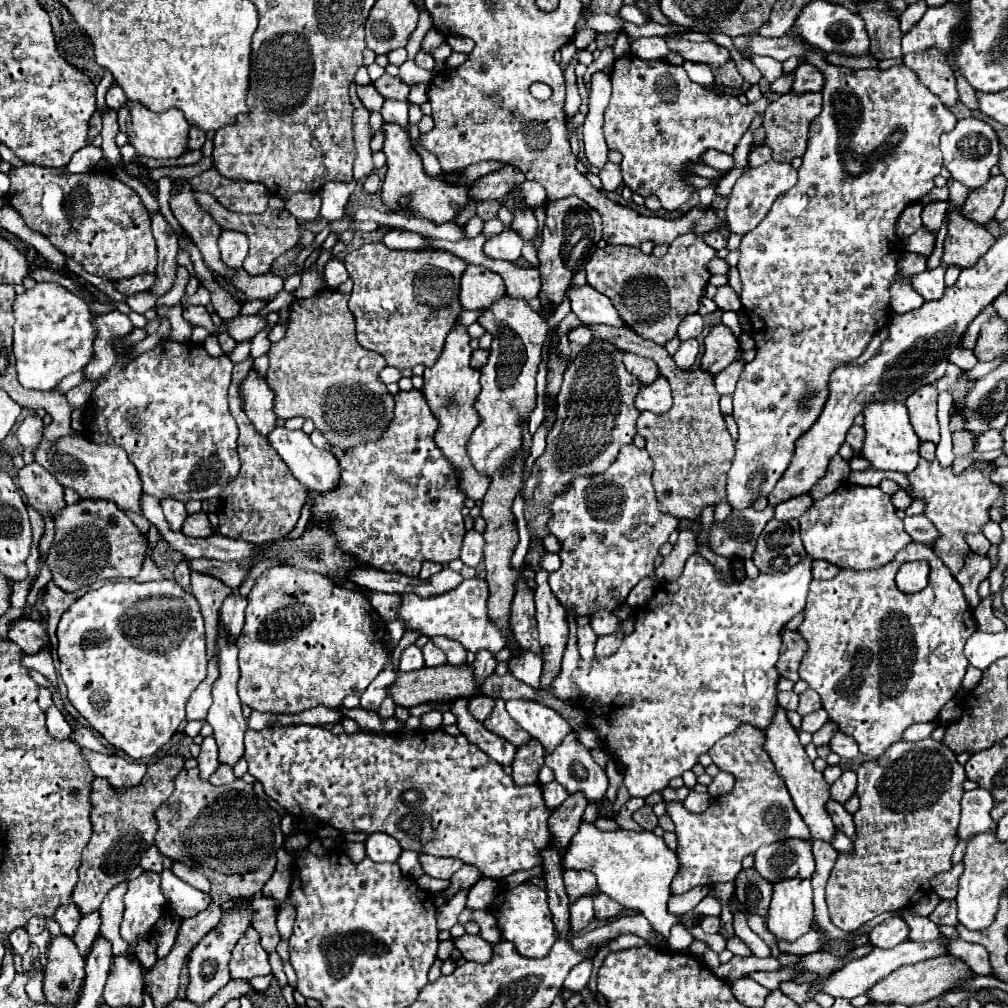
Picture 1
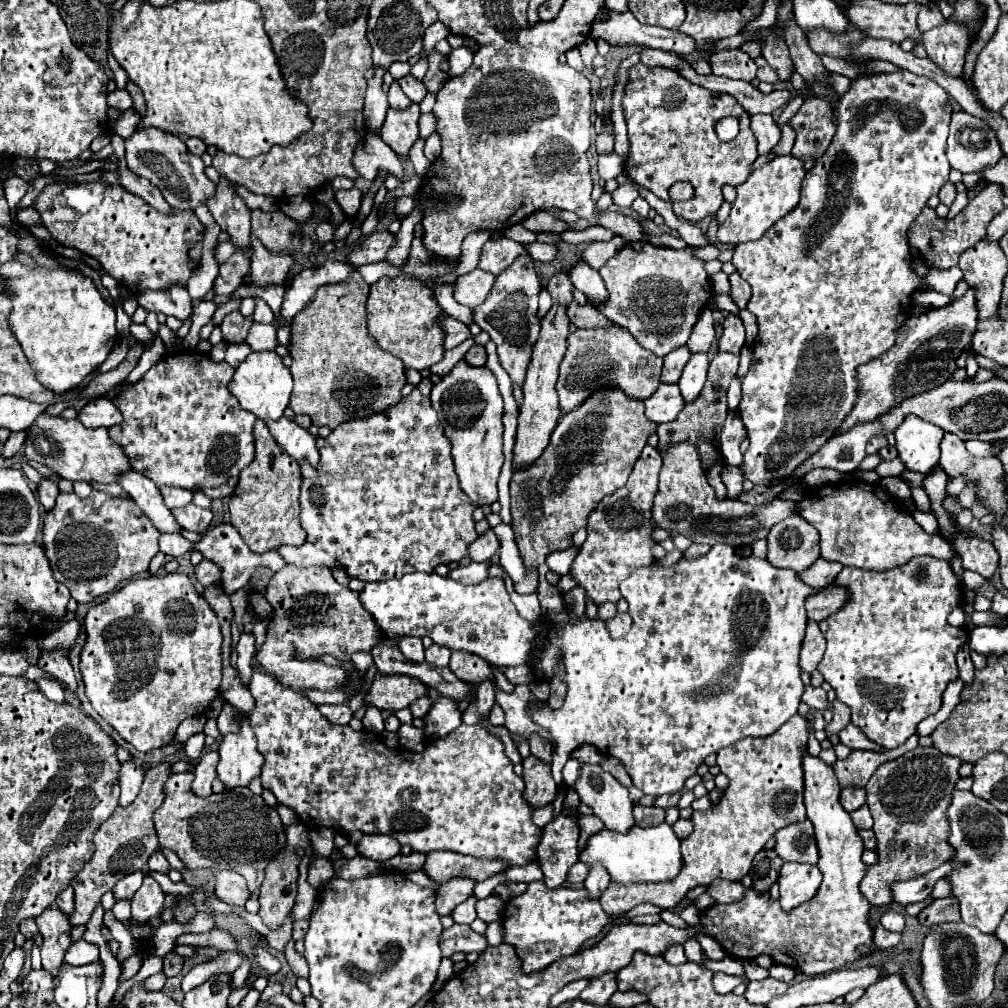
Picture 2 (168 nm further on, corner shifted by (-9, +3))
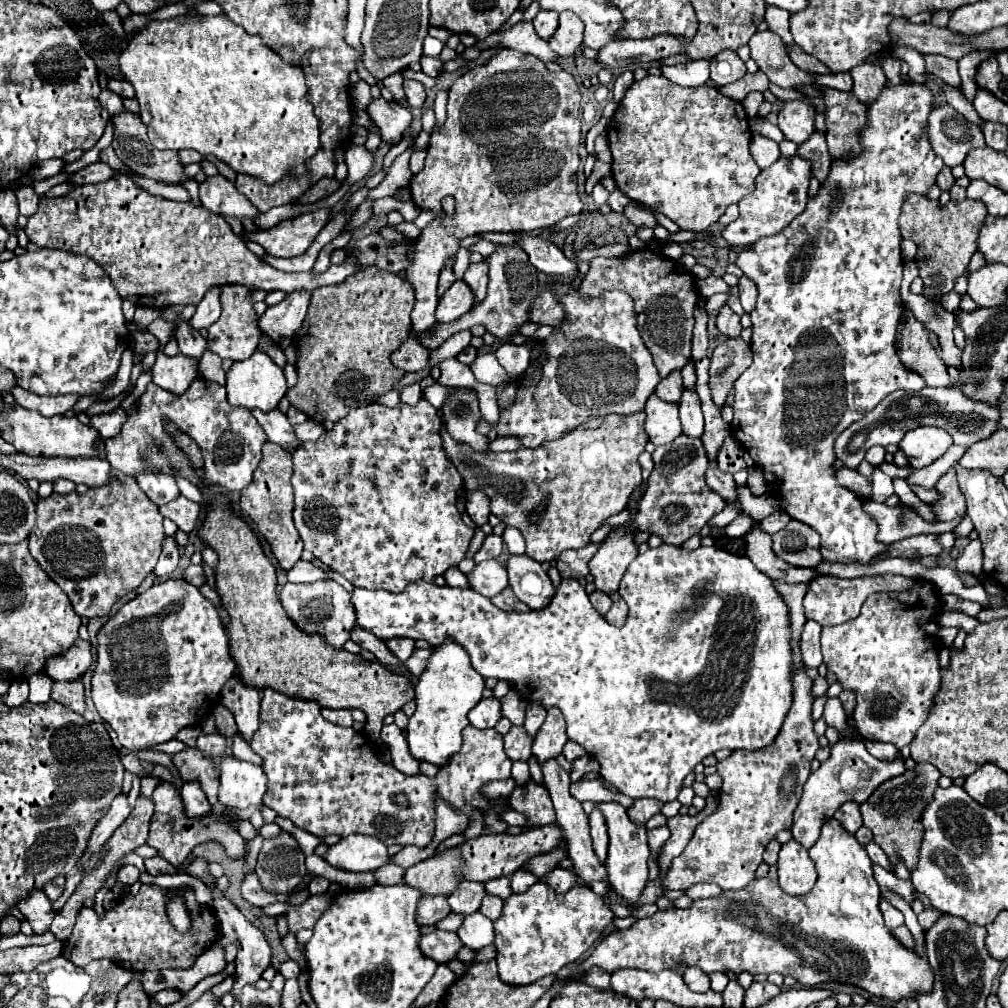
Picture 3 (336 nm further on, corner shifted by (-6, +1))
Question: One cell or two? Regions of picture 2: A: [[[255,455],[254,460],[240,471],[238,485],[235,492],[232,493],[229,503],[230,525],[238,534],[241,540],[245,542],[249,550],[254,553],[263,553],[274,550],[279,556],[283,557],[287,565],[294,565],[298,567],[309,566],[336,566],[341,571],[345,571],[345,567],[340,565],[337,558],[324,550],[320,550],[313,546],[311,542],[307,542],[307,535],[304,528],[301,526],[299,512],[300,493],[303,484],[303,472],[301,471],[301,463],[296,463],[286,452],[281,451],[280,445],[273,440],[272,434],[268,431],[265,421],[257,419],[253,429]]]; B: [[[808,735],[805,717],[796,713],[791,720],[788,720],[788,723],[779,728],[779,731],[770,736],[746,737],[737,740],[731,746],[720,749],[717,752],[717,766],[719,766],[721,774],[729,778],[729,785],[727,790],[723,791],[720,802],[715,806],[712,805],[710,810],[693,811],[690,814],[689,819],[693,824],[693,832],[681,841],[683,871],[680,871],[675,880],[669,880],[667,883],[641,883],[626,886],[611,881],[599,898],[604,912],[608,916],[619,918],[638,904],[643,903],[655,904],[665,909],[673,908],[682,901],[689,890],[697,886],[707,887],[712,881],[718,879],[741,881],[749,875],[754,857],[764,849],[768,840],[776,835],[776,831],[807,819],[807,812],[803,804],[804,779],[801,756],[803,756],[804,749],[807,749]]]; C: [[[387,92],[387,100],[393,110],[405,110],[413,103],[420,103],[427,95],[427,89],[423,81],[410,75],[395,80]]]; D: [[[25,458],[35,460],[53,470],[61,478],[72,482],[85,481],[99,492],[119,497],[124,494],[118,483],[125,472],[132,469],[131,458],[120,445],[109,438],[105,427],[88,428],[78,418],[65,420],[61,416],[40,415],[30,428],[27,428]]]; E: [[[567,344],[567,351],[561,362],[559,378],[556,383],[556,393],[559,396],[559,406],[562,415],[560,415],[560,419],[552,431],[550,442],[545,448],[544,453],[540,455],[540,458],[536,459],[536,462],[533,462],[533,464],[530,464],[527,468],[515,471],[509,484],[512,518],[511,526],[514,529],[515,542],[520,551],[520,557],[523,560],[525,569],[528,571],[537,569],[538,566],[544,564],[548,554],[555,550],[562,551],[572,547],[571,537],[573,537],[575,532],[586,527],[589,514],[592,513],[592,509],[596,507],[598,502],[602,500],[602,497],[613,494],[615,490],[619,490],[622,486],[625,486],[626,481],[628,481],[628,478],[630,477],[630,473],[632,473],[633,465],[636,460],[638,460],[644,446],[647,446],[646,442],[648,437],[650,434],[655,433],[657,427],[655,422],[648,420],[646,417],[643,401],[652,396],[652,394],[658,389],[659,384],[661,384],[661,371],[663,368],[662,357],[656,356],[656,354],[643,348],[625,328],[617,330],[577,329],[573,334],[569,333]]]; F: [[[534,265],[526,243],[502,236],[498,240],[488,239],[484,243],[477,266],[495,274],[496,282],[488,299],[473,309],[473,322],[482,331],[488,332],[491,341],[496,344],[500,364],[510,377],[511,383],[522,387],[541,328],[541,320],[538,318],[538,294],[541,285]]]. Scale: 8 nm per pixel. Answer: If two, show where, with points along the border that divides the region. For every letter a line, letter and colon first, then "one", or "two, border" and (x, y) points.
A: two, border (306, 542), (300, 545), (280, 544), (274, 550)
B: one
C: two, border (394, 81), (403, 92), (412, 103)
D: two, border (88, 482), (103, 483), (117, 483)
E: two, border (642, 401), (628, 396), (615, 384), (603, 384), (596, 387), (576, 407), (562, 413)
F: two, border (530, 256), (523, 255), (514, 259), (496, 275)

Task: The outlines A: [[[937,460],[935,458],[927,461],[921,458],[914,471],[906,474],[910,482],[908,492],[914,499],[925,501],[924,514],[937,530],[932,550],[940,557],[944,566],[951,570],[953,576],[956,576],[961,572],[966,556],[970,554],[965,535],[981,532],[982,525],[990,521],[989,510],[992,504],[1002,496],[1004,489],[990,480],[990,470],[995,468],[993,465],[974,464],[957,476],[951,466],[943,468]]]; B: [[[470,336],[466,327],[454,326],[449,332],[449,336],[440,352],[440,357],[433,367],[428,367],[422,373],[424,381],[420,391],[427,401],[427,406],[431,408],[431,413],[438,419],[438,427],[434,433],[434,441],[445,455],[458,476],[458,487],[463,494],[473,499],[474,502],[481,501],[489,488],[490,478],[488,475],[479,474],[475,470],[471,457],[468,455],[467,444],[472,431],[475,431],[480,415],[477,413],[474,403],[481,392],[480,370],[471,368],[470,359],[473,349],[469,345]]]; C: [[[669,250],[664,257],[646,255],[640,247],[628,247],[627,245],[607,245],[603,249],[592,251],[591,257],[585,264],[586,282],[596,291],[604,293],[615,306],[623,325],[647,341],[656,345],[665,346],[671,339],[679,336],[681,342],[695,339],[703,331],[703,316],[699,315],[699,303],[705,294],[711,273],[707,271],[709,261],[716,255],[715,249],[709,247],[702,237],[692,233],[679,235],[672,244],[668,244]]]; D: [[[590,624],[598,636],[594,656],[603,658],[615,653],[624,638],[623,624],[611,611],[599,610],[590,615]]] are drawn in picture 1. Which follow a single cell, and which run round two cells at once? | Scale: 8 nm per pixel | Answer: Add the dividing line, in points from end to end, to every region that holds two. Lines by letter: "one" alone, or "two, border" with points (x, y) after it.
A: one
B: one
C: two, border (697, 312), (687, 315), (679, 323), (677, 327), (678, 335)
D: two, border (619, 621), (617, 629), (613, 633), (601, 634), (598, 637)

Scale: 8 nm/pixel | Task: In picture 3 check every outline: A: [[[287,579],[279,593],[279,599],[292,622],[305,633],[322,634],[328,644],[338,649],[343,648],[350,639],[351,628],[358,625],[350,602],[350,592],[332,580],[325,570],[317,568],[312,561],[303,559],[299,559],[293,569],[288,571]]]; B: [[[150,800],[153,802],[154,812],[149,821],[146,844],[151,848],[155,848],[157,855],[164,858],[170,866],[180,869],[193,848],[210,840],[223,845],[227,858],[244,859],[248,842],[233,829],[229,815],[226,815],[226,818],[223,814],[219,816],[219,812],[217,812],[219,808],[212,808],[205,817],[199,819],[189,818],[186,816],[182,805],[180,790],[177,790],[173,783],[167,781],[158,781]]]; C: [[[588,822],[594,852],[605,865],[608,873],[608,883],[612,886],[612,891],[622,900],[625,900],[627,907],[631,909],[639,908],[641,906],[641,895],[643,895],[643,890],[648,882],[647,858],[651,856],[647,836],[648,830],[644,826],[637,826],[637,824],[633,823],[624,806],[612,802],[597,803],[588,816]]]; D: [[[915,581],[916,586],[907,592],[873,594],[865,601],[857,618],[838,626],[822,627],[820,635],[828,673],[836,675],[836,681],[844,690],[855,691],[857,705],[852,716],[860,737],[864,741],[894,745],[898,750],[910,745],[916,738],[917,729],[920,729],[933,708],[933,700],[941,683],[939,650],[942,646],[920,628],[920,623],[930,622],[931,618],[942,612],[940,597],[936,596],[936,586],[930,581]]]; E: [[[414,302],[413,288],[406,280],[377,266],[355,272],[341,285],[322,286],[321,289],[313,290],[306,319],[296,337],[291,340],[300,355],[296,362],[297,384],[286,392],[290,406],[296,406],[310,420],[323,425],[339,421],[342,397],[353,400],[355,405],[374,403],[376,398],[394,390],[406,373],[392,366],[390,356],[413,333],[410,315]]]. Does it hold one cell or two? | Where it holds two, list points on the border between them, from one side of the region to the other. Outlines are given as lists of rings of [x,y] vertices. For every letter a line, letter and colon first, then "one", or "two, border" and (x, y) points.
A: two, border (331, 579), (317, 580), (304, 584), (287, 581)
B: one
C: two, border (597, 805), (604, 816), (608, 836), (604, 862)
D: one
E: one

